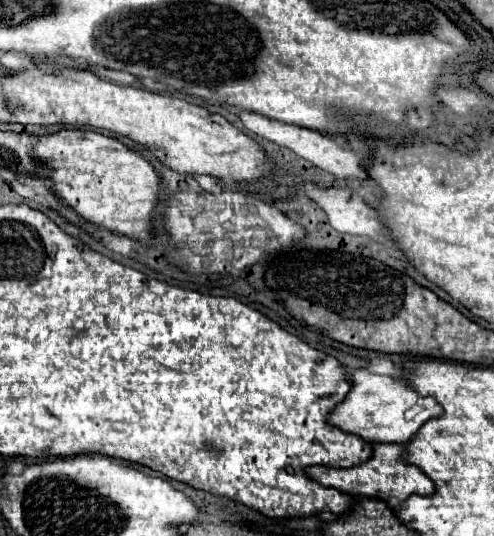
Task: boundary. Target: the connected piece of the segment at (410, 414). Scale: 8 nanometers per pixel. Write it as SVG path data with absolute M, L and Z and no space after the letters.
M358 369L346 375L348 381L352 381L352 387L342 403L338 403L330 415L328 423L358 435L364 441L370 443L406 443L412 439L412 435L430 419L438 417L442 413L442 407L432 397L420 397L416 391L404 387L404 381L398 381L394 377L374 375L366 369Z

